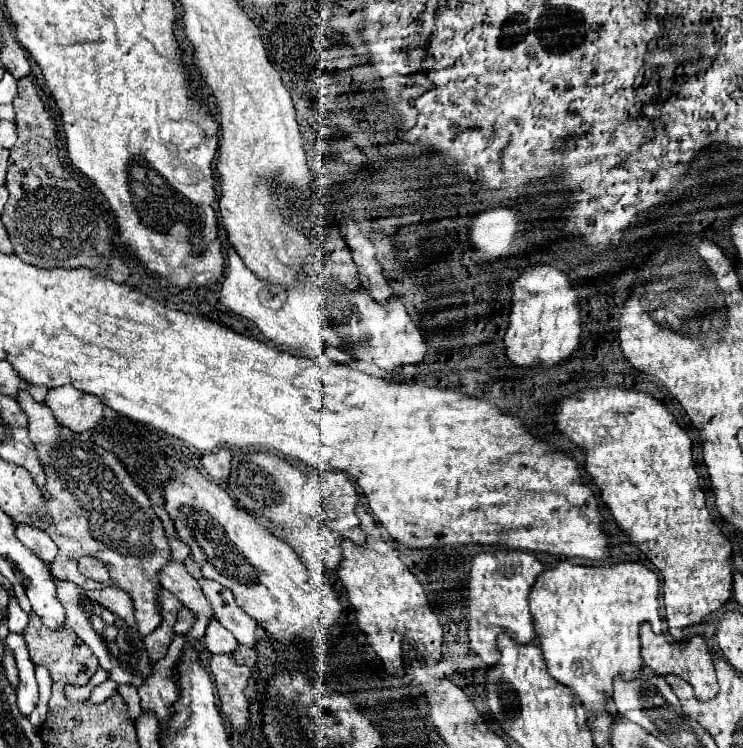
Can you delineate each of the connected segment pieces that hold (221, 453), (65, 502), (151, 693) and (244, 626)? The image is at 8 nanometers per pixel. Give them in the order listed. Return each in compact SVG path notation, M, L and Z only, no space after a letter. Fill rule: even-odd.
M220 448L218 452L204 456L200 462L214 482L224 482L230 476L230 460L232 452L228 448Z
M20 392L16 400L22 406L22 410L28 414L30 438L36 444L36 454L46 470L46 490L52 494L52 500L48 500L46 506L54 518L54 522L50 526L42 526L42 530L46 530L46 534L60 548L58 558L52 562L52 574L58 580L72 582L84 590L96 590L96 588L106 588L106 586L118 586L118 588L126 590L134 600L134 608L136 608L134 616L138 622L138 632L140 632L140 636L148 636L150 632L154 632L160 626L160 620L162 620L162 616L160 616L160 590L162 590L160 570L172 558L170 544L164 534L162 522L156 516L156 512L150 508L148 496L132 482L132 478L128 476L128 472L124 470L120 460L116 460L116 456L106 452L104 448L94 448L88 434L76 434L64 426L58 426L54 414L44 404L38 404L28 392ZM82 556L92 556L102 562L108 562L110 582L104 584L104 582L86 580L86 576L82 576L78 572L78 560Z
M174 636L164 660L154 662L150 678L144 686L138 688L142 708L148 708L148 712L156 712L156 720L160 720L160 732L164 732L164 720L168 720L168 712L172 712L172 704L176 702L176 698L180 698L180 690L172 682L170 670L178 661L184 645L183 637Z
M200 580L200 586L212 602L214 614L220 624L230 630L242 646L256 646L256 622L234 602L232 592L212 580Z

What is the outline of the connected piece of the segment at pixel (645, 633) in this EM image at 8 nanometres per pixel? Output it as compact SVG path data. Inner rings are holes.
M642 624L640 640L642 640L642 660L656 676L674 674L674 676L684 678L694 688L696 698L702 702L718 696L718 682L716 682L716 672L714 672L714 664L712 664L712 654L700 636L694 636L694 642L674 644L664 634L654 636L652 628L648 624Z

